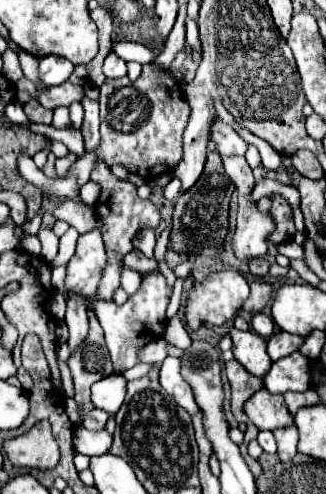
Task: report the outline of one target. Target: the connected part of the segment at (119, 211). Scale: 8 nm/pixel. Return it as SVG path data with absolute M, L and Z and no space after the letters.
M98 163L92 171L92 181L96 181L102 187L100 199L96 201L96 211L102 219L102 231L104 231L104 243L106 243L106 253L108 253L108 265L102 273L102 281L98 287L98 297L102 299L112 299L116 287L120 285L120 259L132 251L132 237L140 229L156 229L160 223L160 211L150 199L140 199L136 193L136 187L128 181L120 181L112 175L110 167L106 163Z

